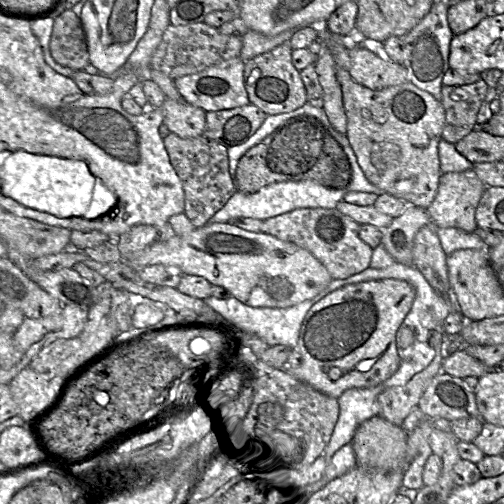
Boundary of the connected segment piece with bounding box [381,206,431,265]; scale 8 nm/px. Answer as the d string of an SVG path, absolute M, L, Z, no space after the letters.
M407 206L401 215L393 218L389 226L382 230L381 244L395 262L412 265L415 235L428 224L431 224L431 219L426 209Z

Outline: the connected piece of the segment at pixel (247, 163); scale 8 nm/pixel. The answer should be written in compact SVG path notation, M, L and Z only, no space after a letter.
M306 110L276 124L273 133L239 160L235 174L236 191L253 194L264 186L284 181L312 180L331 189L342 189L350 183L352 170L348 157L322 110Z

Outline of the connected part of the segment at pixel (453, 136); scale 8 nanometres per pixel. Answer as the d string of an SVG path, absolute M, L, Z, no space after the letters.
M482 79L462 86L442 86L441 103L445 110L442 139L455 144L473 130L488 88Z

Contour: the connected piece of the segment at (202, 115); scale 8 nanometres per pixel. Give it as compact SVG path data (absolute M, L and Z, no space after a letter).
M165 98L161 106L163 124L171 133L181 138L203 136L206 125L206 112L186 101Z

